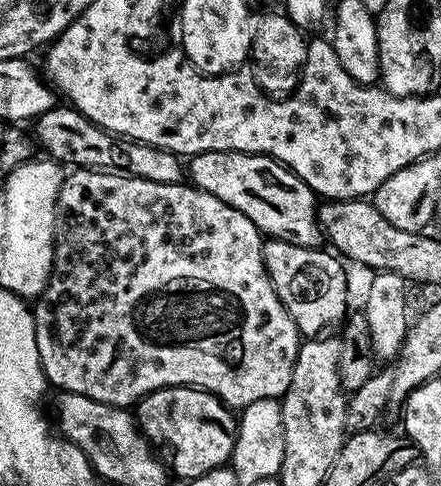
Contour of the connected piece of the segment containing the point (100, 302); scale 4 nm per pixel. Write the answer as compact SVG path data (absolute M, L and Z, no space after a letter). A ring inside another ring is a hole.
M74 168L63 177L62 187L58 193L56 200L56 220L54 221L54 270L50 274L48 284L44 288L44 292L39 294L33 303L34 327L36 328L36 348L40 352L40 362L42 371L46 375L47 381L51 387L59 386L59 391L67 394L79 394L80 396L88 396L92 400L100 400L104 404L112 404L123 408L133 407L142 401L146 395L153 390L163 390L166 386L196 386L199 390L208 390L211 394L217 395L227 406L231 408L244 408L248 404L252 404L256 400L264 400L265 398L281 399L286 393L288 384L292 380L292 368L296 364L296 356L300 352L304 341L303 335L298 333L298 325L296 320L292 320L292 316L284 308L284 304L278 299L278 296L272 284L270 277L266 271L264 264L264 256L262 255L262 247L264 245L264 235L262 231L256 228L256 224L252 224L252 220L248 220L248 216L244 216L244 212L236 212L236 208L232 208L228 204L224 204L224 200L220 200L216 196L212 196L208 192L198 189L193 184L156 184L152 180L144 180L143 178L134 178L130 174L121 172L111 172L108 170L87 170L85 168Z

